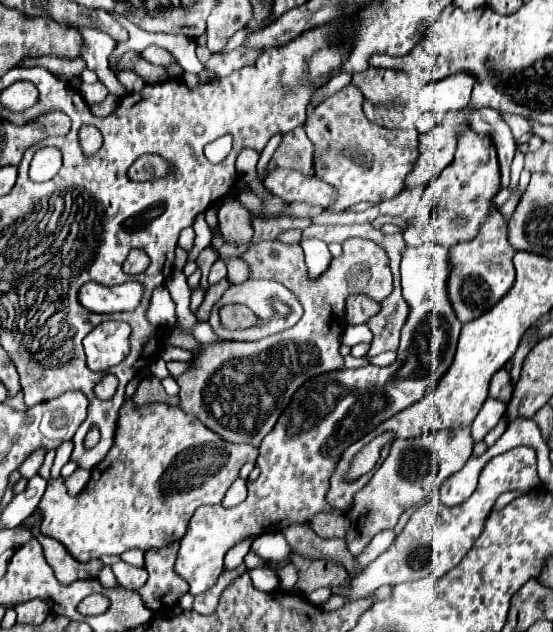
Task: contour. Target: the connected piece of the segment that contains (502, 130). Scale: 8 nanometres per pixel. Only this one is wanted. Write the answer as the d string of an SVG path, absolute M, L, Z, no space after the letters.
M477 109L475 113L467 115L467 121L475 133L489 135L493 139L497 147L497 155L499 155L499 169L501 169L499 187L505 189L509 185L509 167L511 167L511 161L517 149L509 125L493 109Z

